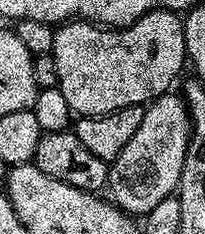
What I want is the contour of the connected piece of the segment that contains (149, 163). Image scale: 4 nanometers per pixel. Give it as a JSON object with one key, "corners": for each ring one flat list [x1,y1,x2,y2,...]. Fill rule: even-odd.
{"corners":[[173,94,160,95,145,107,143,122,135,137,131,137,123,153,109,163,107,191,113,194,112,202,130,216,144,217,159,205,159,201,174,194,183,173,183,157,187,157,189,140,189,110,185,107,184,98]]}

